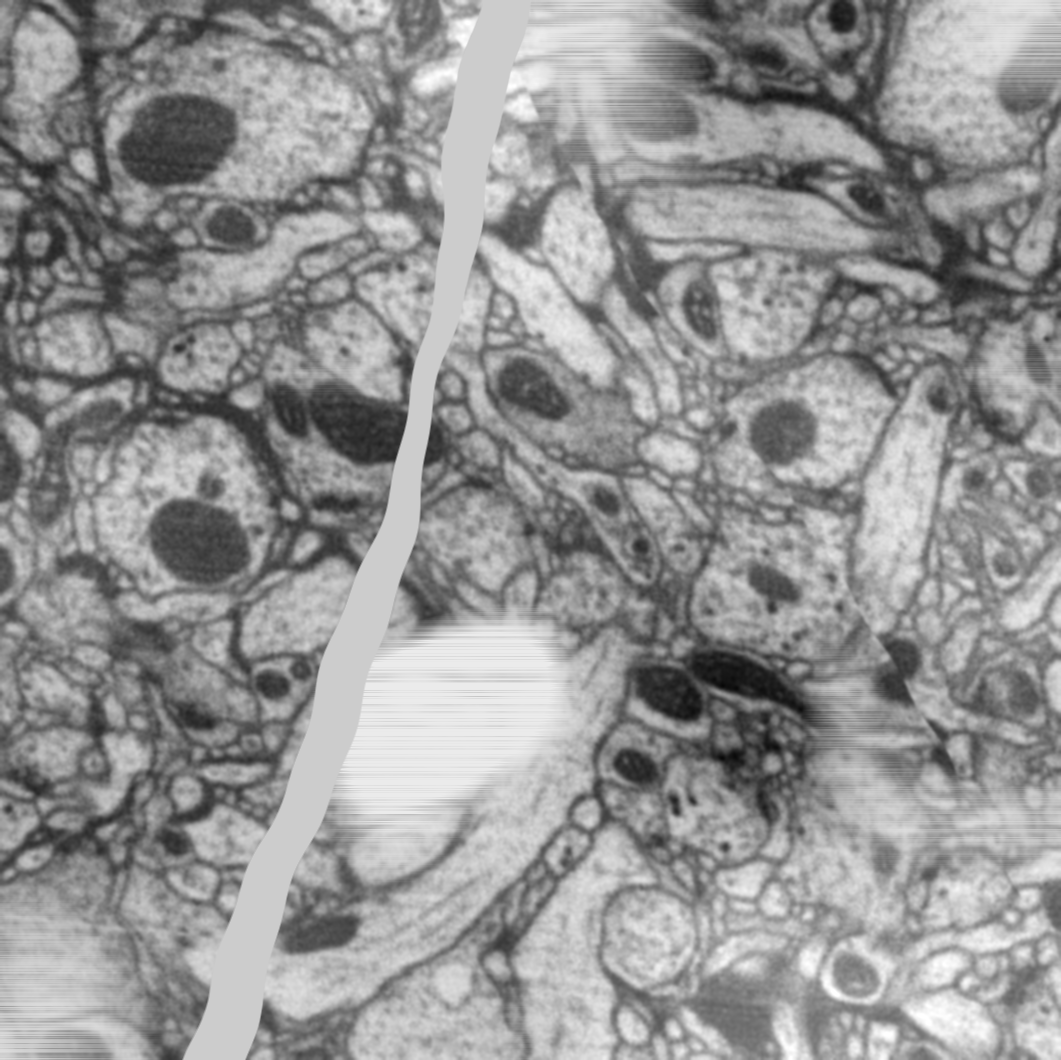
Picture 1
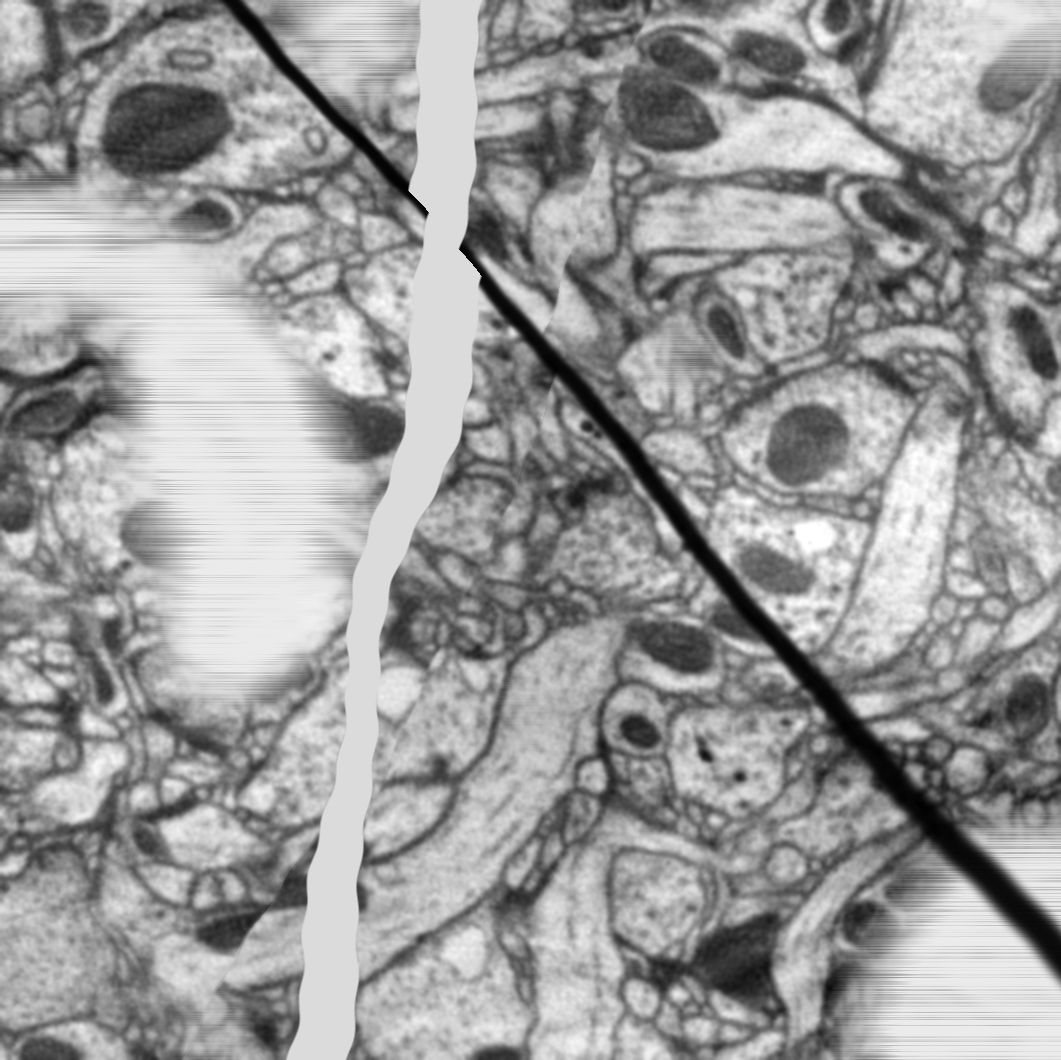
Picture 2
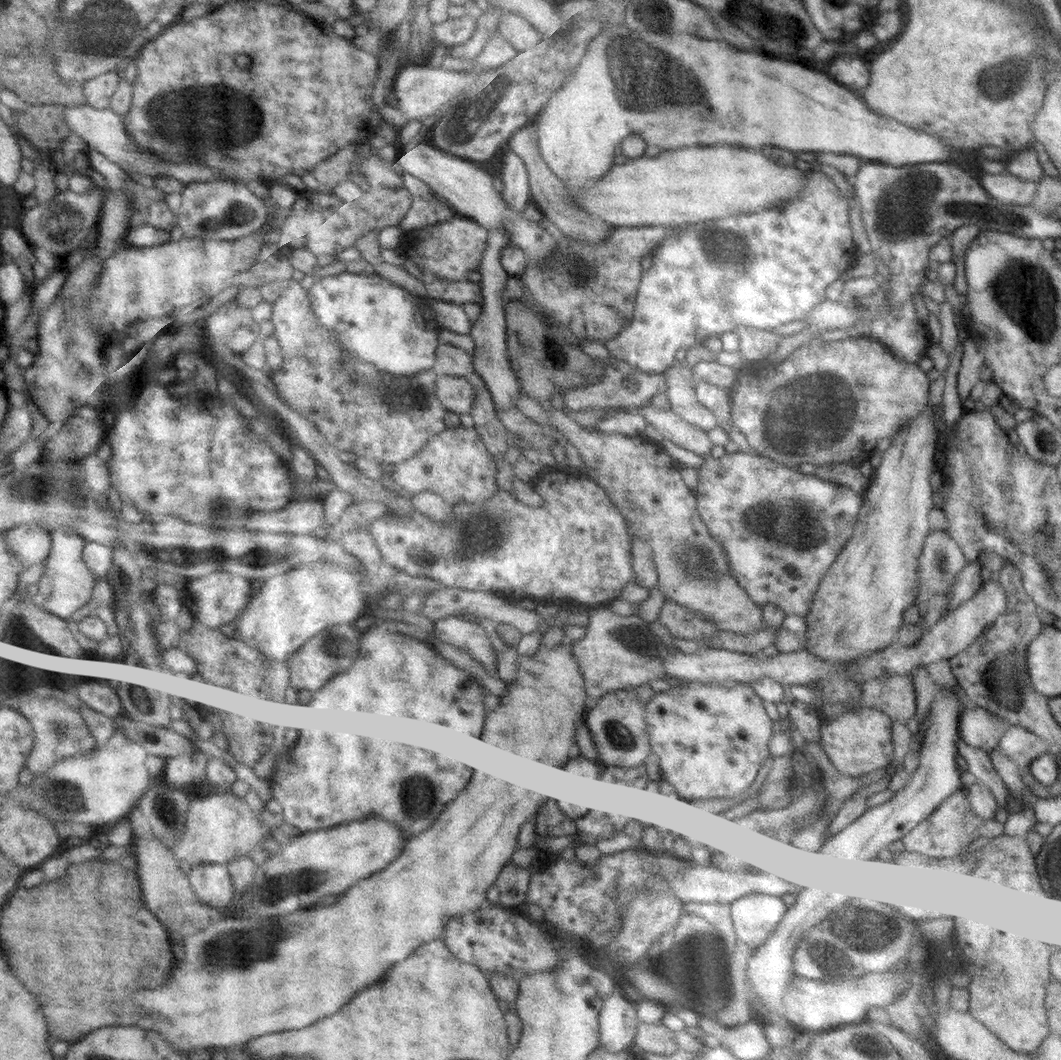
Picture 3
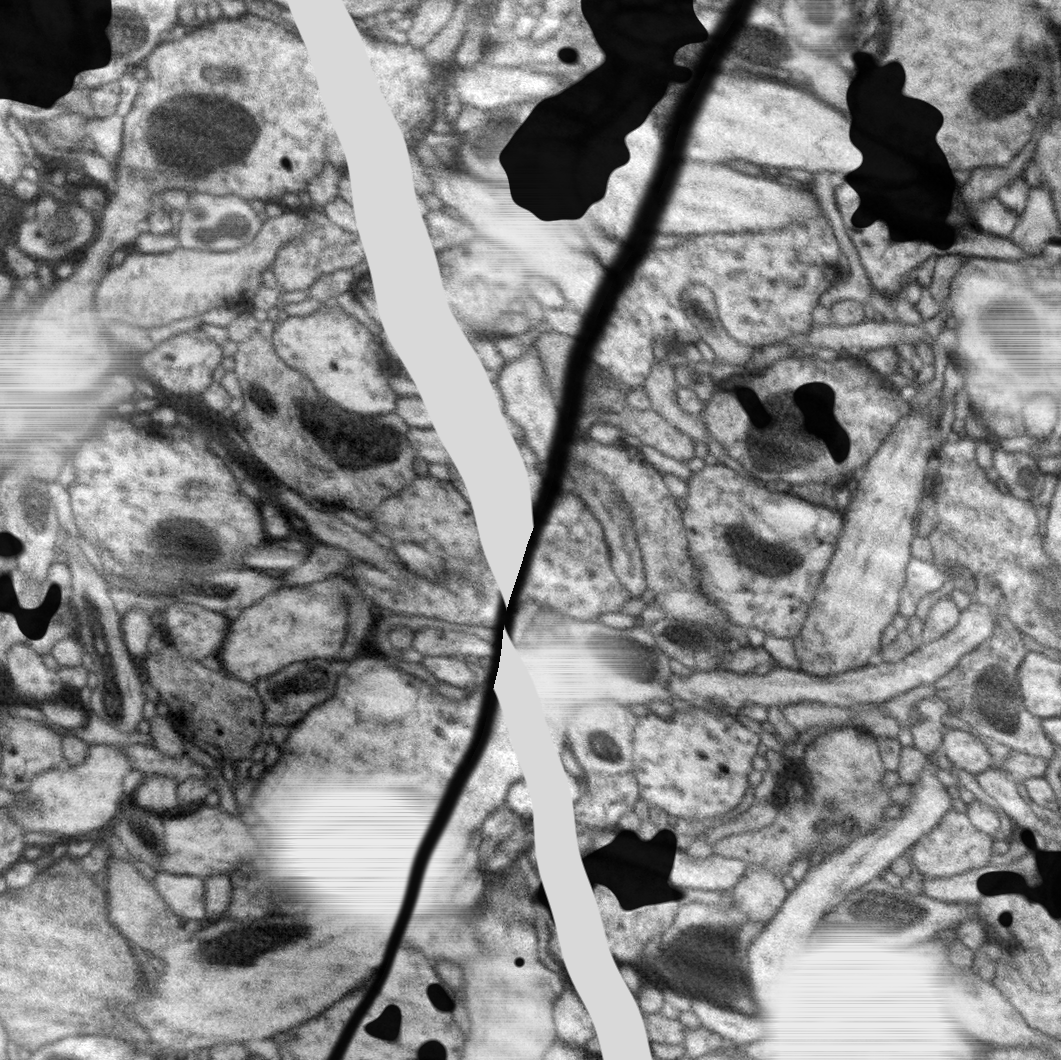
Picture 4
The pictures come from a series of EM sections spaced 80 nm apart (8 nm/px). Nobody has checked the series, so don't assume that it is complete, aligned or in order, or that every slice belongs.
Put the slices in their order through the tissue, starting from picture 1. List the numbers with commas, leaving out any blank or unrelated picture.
1, 2, 4, 3

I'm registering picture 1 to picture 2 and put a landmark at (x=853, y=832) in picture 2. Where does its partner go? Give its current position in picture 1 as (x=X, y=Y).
(x=829, y=880)

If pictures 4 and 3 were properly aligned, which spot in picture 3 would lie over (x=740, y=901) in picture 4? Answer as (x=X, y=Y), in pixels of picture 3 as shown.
(x=737, y=913)

